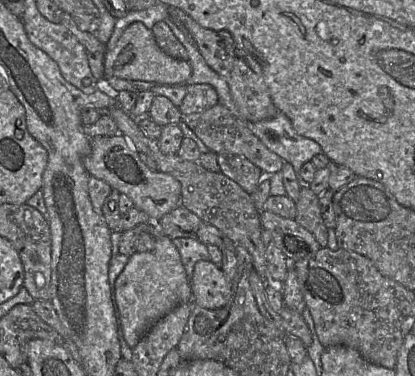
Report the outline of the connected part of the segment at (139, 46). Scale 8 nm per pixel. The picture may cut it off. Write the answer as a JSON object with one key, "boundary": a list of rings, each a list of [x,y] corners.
{"boundary":[[[142,22],[130,24],[122,33],[113,49],[104,56],[104,79],[117,77],[126,80],[158,82],[163,85],[182,85],[192,73],[188,61],[175,59],[165,53],[156,43],[151,29]]]}

